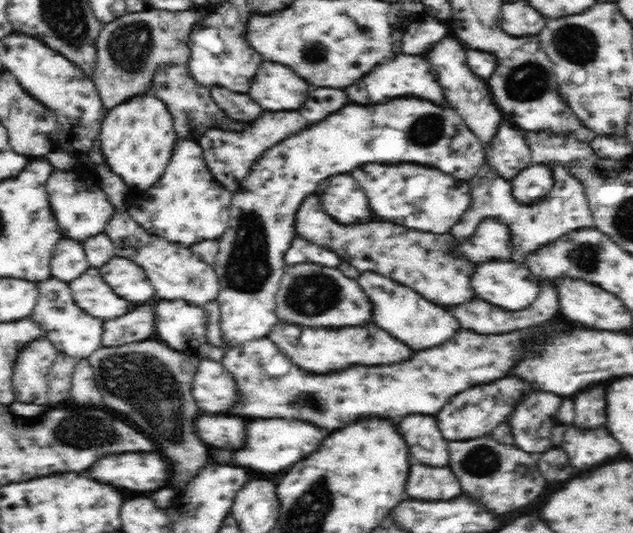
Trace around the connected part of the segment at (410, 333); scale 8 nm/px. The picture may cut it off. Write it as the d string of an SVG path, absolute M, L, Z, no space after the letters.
M366 271L361 273L358 281L366 291L370 291L370 299L374 303L374 313L376 313L376 325L390 331L394 337L404 341L406 345L414 349L430 349L440 345L442 341L452 339L462 327L460 321L454 317L448 309L442 309L438 305L432 305L430 301L418 297L418 294L402 284L388 281L386 276Z

